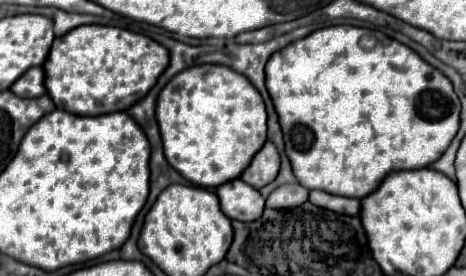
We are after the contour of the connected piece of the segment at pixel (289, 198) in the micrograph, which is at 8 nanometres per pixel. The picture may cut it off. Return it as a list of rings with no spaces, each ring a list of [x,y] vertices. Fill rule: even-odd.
[[[295,183],[295,185],[281,185],[267,197],[267,207],[271,209],[287,209],[287,207],[299,207],[307,201],[309,191]]]

